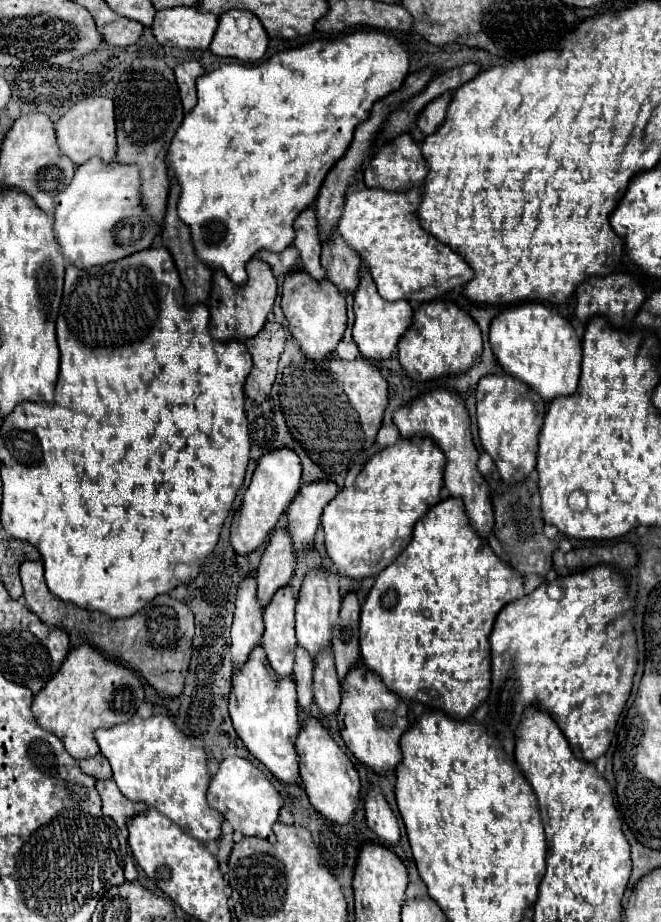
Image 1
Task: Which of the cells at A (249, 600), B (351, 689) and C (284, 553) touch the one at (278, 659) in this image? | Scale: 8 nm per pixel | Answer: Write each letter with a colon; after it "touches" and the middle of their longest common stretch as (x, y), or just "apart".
A: touches (263, 625)
B: apart
C: touches (274, 594)

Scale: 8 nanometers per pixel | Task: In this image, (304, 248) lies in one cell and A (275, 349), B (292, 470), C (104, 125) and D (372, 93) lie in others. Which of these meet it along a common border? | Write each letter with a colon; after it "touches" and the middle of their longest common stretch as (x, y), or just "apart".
A: apart
B: apart
C: apart
D: touches (295, 219)

